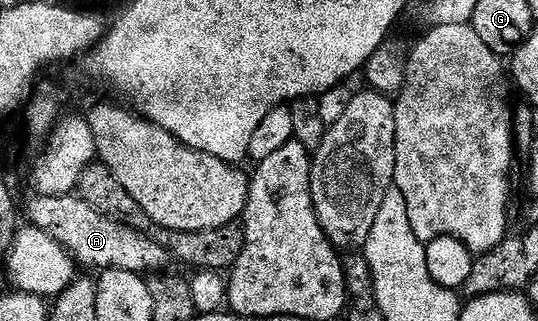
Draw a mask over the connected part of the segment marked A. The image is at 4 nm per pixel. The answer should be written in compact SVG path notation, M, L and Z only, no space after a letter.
M75 194L32 197L28 203L27 222L50 233L50 237L63 245L81 268L100 267L101 272L129 271L140 275L163 272L167 268L164 266L170 263L167 249L158 245L151 234L130 229L130 225L98 213L98 209L86 205L86 201Z

